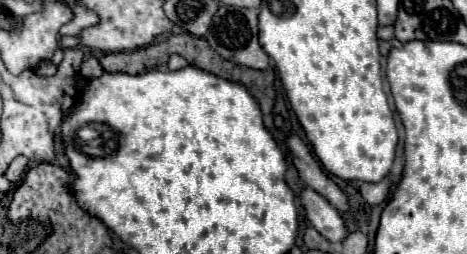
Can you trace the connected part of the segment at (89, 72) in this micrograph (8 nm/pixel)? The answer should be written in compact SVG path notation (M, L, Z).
M88 55L88 57L84 59L80 71L82 71L82 75L88 77L88 79L92 79L92 77L100 77L100 75L104 73L102 67L100 67L100 63L98 63L98 59L96 59L94 55Z

